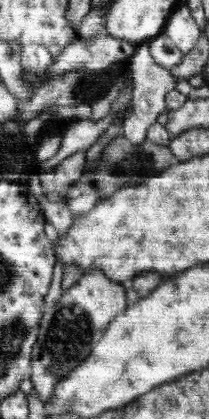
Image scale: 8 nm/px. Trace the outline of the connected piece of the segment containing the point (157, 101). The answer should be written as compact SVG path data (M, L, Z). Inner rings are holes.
M151 40L139 43L134 55L129 59L127 66L133 78L133 94L131 99L131 114L124 119L122 127L124 128L123 142L129 145L140 144L146 139L147 131L153 123L156 123L160 113L167 111L166 93L175 88L179 81L177 77L170 74L168 69L157 65L150 53Z

